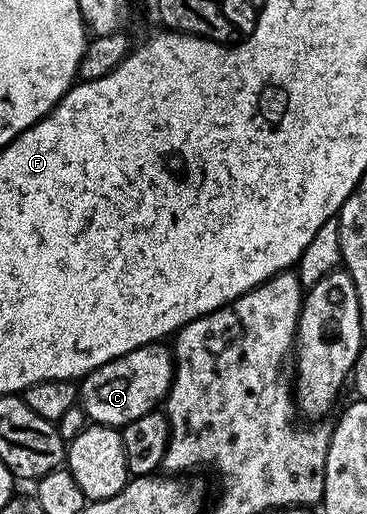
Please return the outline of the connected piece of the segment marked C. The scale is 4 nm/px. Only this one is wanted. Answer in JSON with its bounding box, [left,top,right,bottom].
[81,342,175,429]

